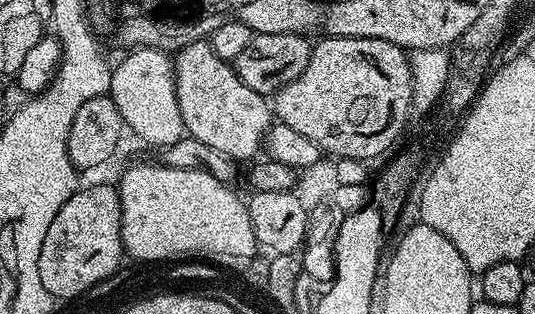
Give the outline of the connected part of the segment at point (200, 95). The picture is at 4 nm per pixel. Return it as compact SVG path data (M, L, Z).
M211 41L195 42L182 48L175 55L174 65L176 68L176 95L178 104L182 108L185 131L202 144L222 152L237 163L244 164L255 159L259 155L256 153L261 153L268 128L274 121L274 111L269 99L265 95L254 92L254 88L246 88L246 84L242 84L242 80L236 75L233 63L223 62L214 52Z

